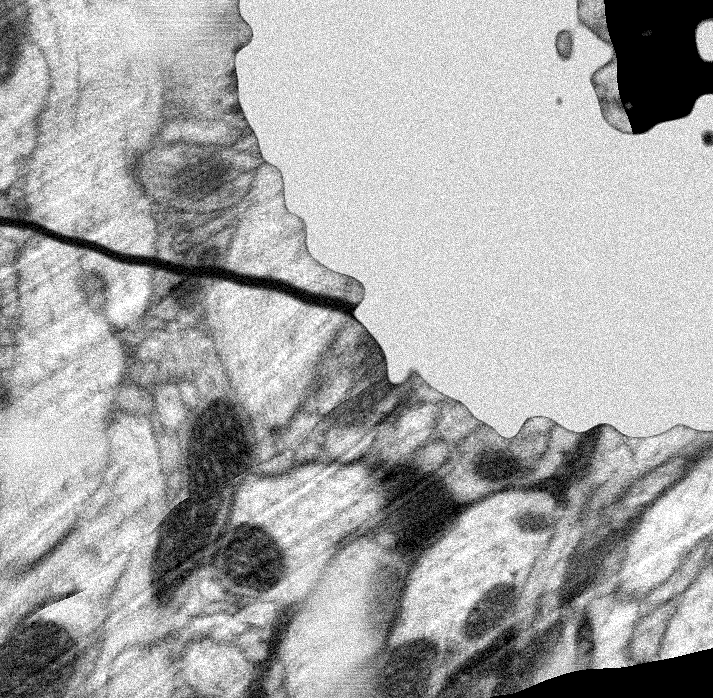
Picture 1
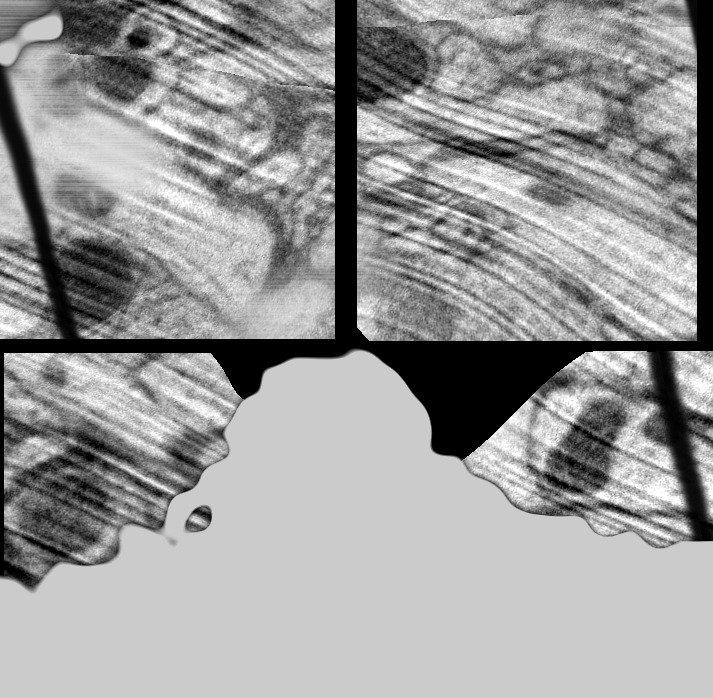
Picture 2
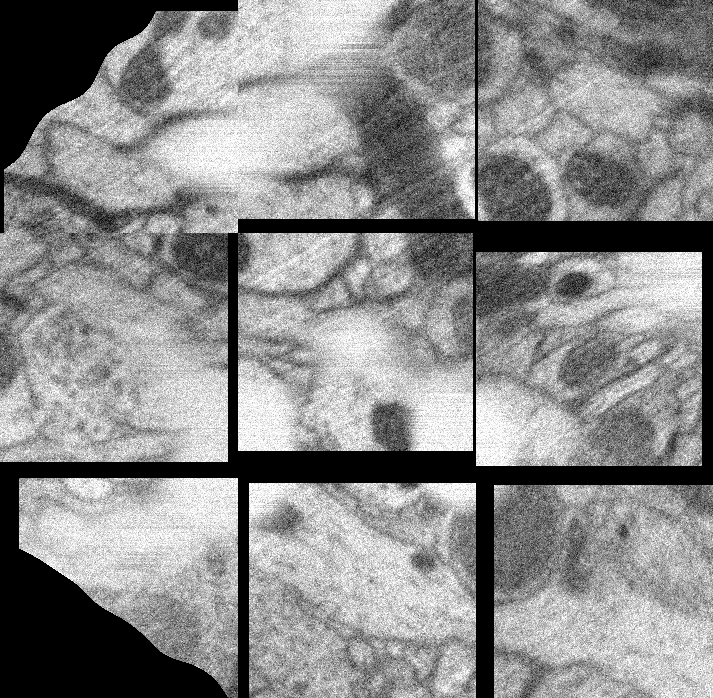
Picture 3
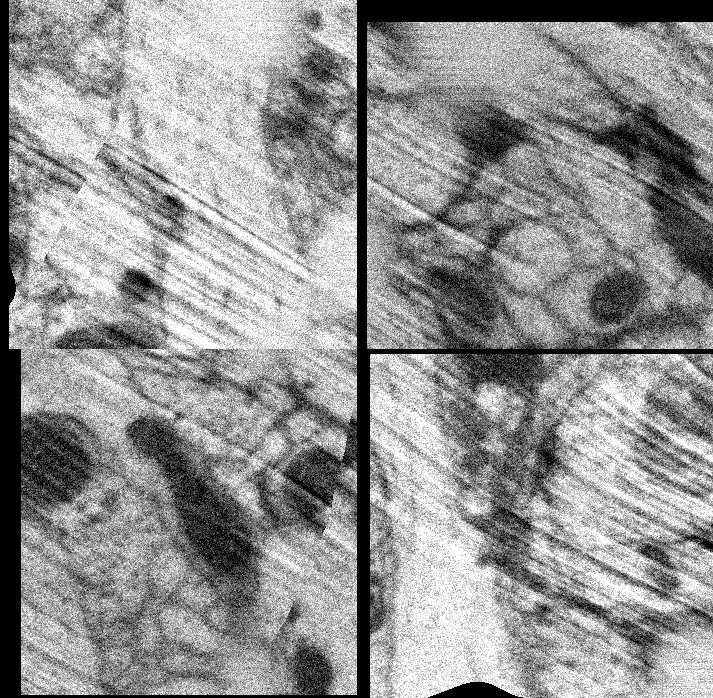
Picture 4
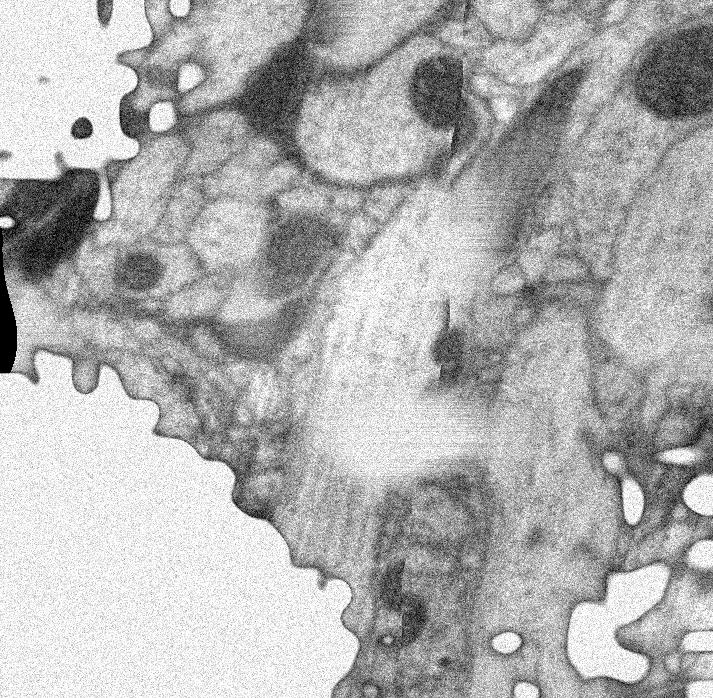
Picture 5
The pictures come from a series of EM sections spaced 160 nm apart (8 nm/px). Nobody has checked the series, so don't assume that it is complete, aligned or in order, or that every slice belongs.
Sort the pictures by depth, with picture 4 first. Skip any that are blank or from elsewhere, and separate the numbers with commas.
4, 5, 1, 2, 3

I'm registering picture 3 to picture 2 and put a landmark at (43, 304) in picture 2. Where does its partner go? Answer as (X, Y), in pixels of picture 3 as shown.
(431, 580)

